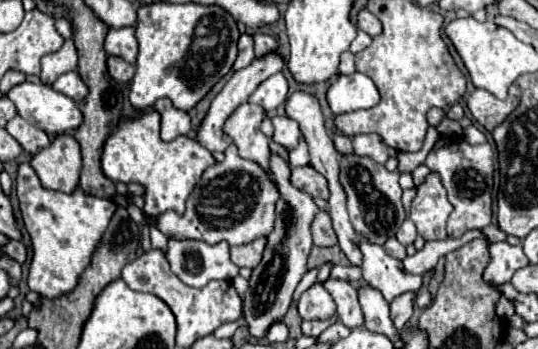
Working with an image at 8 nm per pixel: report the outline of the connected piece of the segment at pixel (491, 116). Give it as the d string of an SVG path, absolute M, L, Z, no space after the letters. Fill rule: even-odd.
M511 85L507 99L497 99L485 89L475 89L467 97L467 107L475 121L483 125L487 131L493 131L497 125L501 125L507 115L519 105L521 101L521 89L517 85Z

